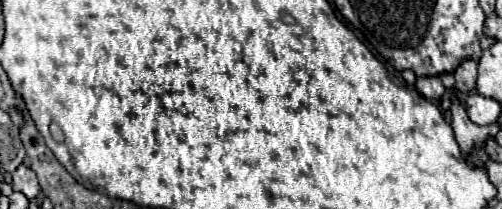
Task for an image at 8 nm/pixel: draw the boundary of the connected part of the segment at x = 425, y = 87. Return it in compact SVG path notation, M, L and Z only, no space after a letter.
M420 77L420 79L416 79L416 91L422 97L434 101L434 99L440 99L446 93L446 87L442 85L440 77Z

